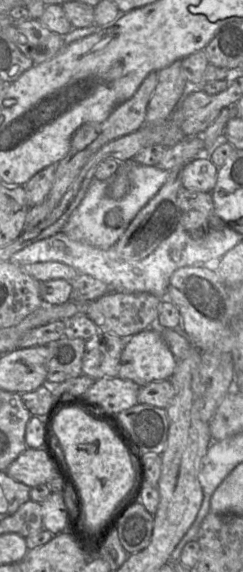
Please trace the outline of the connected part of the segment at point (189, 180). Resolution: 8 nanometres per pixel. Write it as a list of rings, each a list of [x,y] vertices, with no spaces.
[[[195,158],[183,167],[182,185],[188,190],[211,193],[218,170],[209,158]]]

